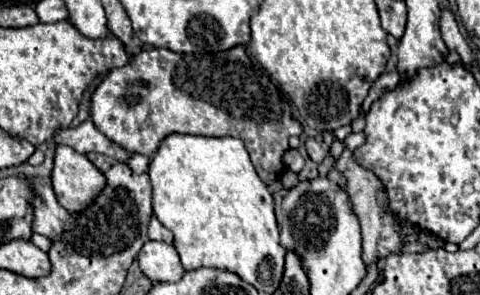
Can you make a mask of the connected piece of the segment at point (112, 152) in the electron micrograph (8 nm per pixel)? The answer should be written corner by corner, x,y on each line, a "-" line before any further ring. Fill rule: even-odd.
85,121
81,123
77,129
59,129
55,131
55,143
57,145
69,145
79,153
101,153
101,155
109,155
115,161
129,161
131,153
125,151
123,147
119,147
117,143
113,143
111,139
107,139
101,131
97,131
97,127
93,125
93,121

